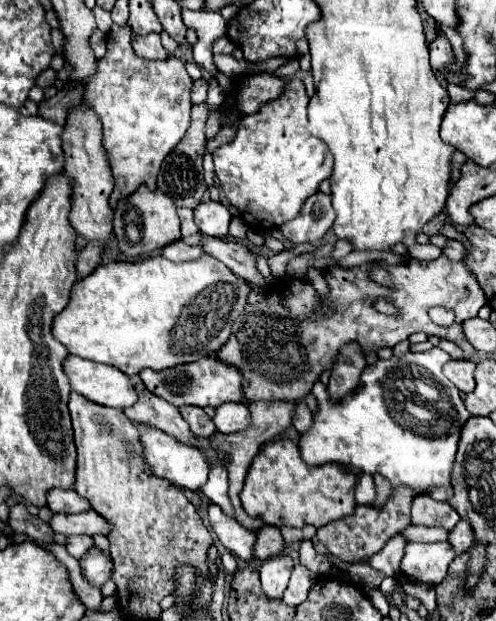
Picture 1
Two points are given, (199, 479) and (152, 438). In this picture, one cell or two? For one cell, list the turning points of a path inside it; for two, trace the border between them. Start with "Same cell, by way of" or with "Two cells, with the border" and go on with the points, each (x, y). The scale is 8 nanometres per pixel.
Same cell, by way of (189, 476)

